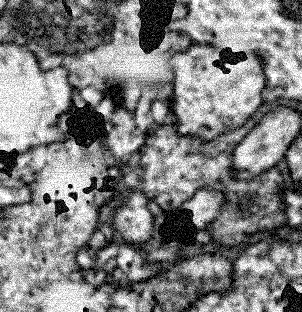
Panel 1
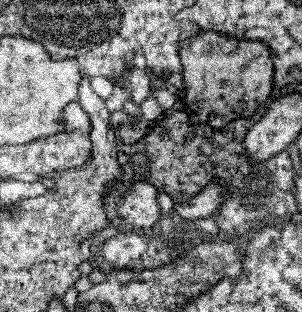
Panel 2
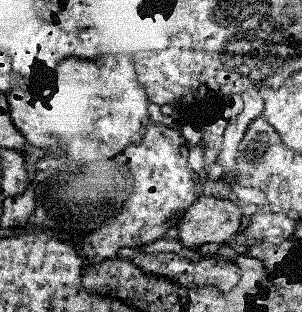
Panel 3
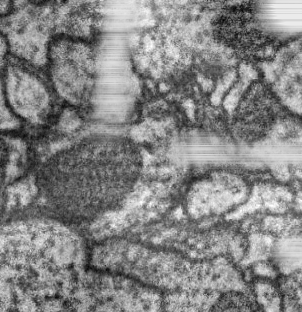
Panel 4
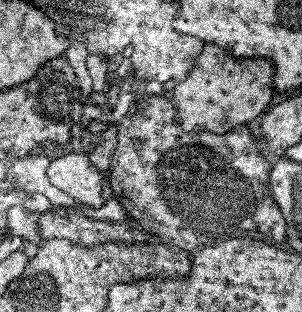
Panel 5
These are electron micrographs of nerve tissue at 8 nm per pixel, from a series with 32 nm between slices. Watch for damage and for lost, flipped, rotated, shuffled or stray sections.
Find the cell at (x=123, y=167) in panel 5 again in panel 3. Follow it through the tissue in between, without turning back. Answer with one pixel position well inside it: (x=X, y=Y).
(x=100, y=200)

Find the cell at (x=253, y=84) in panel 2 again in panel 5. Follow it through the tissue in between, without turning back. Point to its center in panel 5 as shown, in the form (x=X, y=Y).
(x=220, y=92)

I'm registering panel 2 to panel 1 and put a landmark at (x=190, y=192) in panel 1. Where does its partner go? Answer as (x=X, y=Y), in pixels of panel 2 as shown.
(x=200, y=182)

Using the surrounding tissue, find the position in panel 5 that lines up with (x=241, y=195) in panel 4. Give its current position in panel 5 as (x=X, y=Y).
(x=54, y=177)

